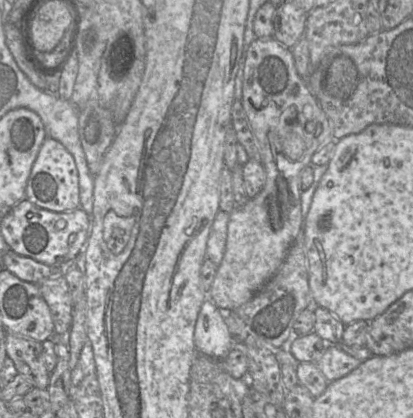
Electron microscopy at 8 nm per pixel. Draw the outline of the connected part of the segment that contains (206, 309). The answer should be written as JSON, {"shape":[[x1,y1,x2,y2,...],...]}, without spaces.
{"shape":[[210,299,203,302,197,316,194,344,197,352,221,360,234,348,223,312]]}

